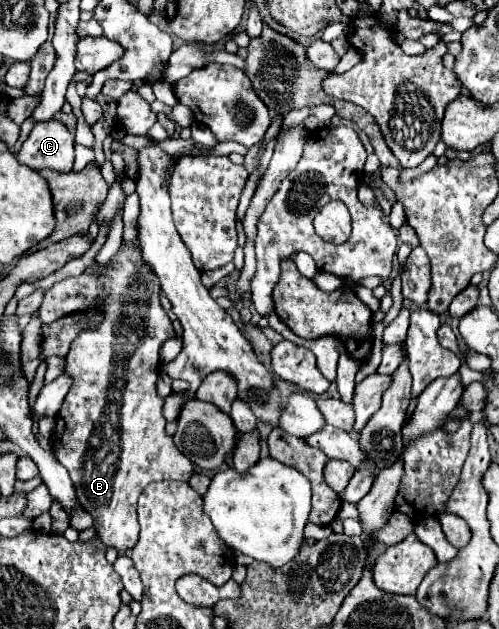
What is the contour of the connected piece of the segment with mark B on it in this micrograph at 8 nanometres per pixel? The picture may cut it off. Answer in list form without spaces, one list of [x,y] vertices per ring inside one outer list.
[[[139,247],[121,249],[113,259],[113,269],[103,275],[79,275],[67,277],[55,283],[43,299],[39,317],[43,323],[51,323],[73,311],[85,311],[99,307],[105,313],[105,321],[93,329],[81,333],[65,357],[65,371],[75,379],[69,389],[63,409],[57,413],[57,429],[51,437],[53,453],[57,461],[69,471],[71,481],[77,487],[81,507],[93,515],[95,529],[105,547],[115,547],[119,553],[135,547],[139,539],[137,523],[137,499],[141,491],[159,479],[189,481],[193,475],[193,463],[175,447],[173,439],[165,433],[165,417],[161,413],[163,399],[155,391],[159,377],[159,347],[165,339],[175,337],[171,319],[159,303],[159,279],[141,259]]]

